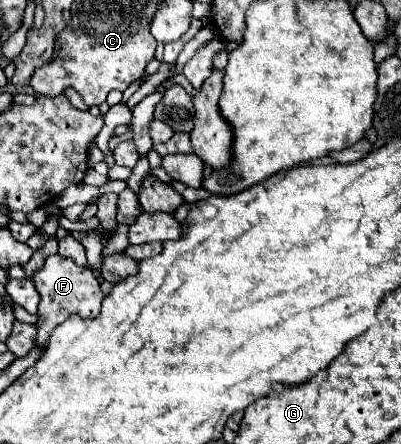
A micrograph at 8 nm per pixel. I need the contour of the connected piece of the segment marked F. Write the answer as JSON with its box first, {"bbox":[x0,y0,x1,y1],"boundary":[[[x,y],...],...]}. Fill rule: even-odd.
{"bbox":[33,255,103,343],"boundary":[[[51,255],[43,269],[39,269],[33,275],[33,283],[41,295],[41,303],[39,303],[39,331],[35,341],[37,343],[45,343],[51,335],[51,331],[61,325],[67,317],[71,315],[81,315],[83,319],[99,313],[101,301],[103,301],[103,291],[99,287],[99,279],[95,277],[95,273],[89,267],[79,267],[75,265],[71,259],[63,259],[61,255]]]}

